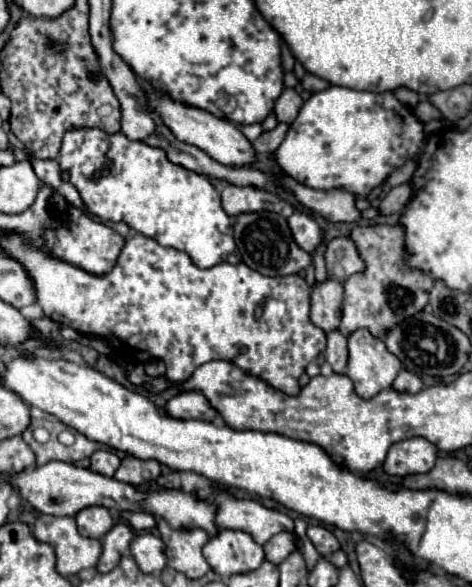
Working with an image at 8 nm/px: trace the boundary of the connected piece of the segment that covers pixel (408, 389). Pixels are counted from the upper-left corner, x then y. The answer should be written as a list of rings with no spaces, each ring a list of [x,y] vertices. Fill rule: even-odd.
[[[402,369],[402,371],[398,373],[398,377],[396,377],[396,381],[394,381],[392,387],[394,387],[396,391],[404,391],[404,393],[418,393],[418,391],[422,389],[422,381],[420,381],[414,373]]]

